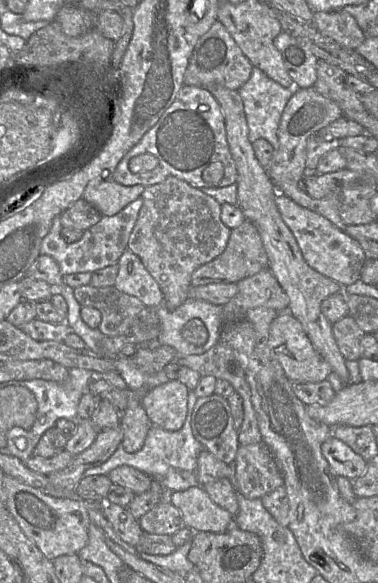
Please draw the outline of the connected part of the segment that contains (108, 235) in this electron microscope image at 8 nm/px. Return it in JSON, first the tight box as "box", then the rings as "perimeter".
{"box":[40,196,143,276],"perimeter":[[[140,196],[113,216],[102,216],[99,222],[83,231],[83,236],[76,242],[66,243],[61,236],[63,229],[60,215],[53,219],[49,233],[44,237],[40,252],[49,255],[58,263],[63,276],[73,273],[91,272],[118,263],[127,249],[129,236],[135,226],[140,208],[143,205]]]}

